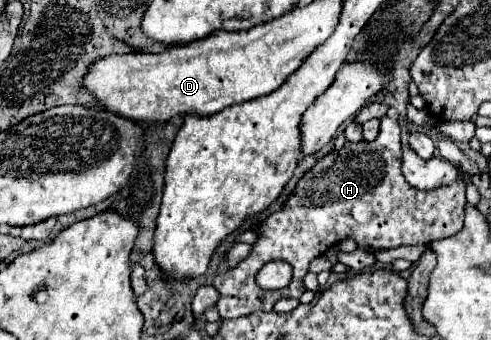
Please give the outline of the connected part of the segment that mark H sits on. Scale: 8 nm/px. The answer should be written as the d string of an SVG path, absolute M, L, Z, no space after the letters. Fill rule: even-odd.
M391 117L381 119L381 131L373 143L359 143L359 155L345 155L335 157L335 151L329 153L325 159L321 159L311 171L303 175L303 179L293 189L289 201L277 211L271 213L263 225L259 227L259 241L253 245L253 251L247 259L243 259L235 269L227 271L225 275L215 277L213 285L221 293L217 301L217 309L223 319L237 319L243 315L251 315L255 311L271 311L273 305L283 297L299 299L305 291L303 277L309 271L309 263L323 255L331 245L337 245L345 237L353 237L359 245L359 249L365 251L379 251L379 249L391 249L401 245L429 245L435 239L443 239L449 235L455 235L463 227L463 209L465 209L465 183L457 185L445 185L441 189L433 191L419 191L411 187L403 173L401 173L401 127ZM267 261L287 261L293 267L293 279L287 287L277 291L265 291L255 283L257 271Z

